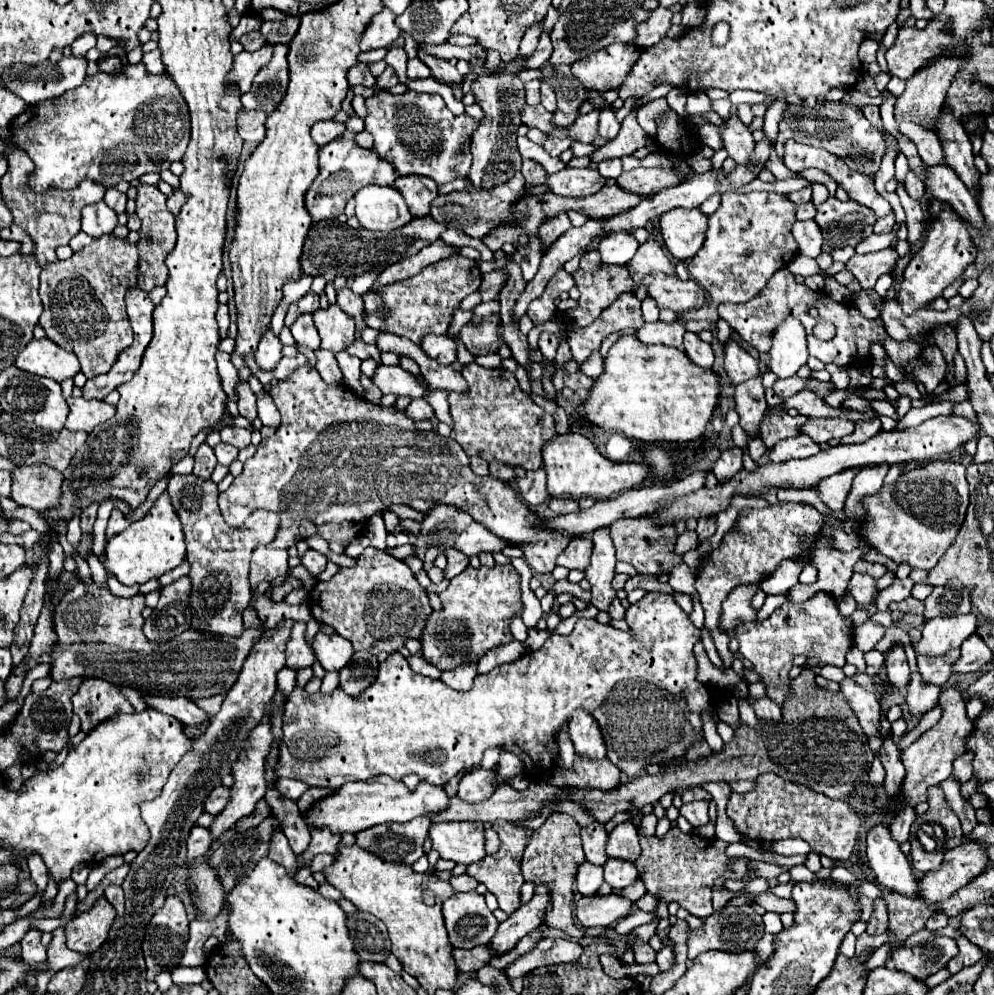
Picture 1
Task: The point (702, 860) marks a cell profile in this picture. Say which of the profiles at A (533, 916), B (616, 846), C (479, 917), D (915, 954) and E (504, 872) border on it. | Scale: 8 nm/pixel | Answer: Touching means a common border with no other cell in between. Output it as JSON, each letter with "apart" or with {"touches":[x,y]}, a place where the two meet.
{"A":"apart","B":{"touches":[641,849]},"C":"apart","D":"apart","E":"apart"}

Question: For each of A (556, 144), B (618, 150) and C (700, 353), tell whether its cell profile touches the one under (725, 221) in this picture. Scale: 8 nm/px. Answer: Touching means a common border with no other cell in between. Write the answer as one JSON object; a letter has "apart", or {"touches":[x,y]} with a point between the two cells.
{"A":"apart","B":"apart","C":{"touches":[682,340]}}

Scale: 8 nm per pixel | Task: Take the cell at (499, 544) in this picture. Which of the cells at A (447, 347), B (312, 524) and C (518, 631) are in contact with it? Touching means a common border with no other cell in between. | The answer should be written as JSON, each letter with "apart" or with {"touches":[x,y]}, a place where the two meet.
{"A":"apart","B":{"touches":[492,531]},"C":"apart"}

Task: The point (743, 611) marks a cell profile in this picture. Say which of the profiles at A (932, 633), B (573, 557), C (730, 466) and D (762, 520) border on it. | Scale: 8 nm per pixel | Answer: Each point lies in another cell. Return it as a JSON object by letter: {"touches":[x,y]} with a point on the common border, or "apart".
{"A":"apart","B":"apart","C":"apart","D":{"touches":[725,600]}}

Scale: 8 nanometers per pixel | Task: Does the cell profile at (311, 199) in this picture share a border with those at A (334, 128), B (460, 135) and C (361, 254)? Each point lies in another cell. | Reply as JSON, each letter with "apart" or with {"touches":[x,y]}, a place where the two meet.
{"A":{"touches":[329,141]},"B":{"touches":[384,160]},"C":{"touches":[324,219]}}

